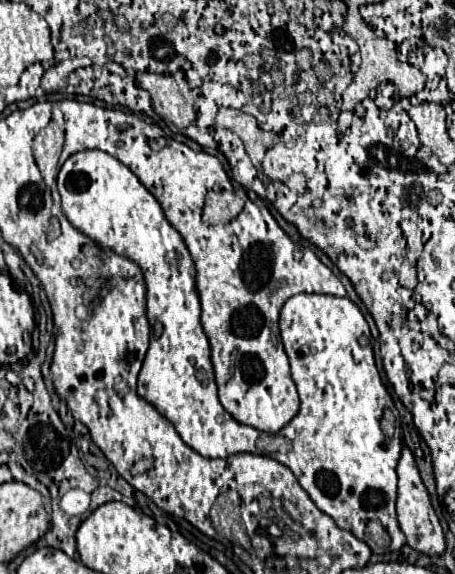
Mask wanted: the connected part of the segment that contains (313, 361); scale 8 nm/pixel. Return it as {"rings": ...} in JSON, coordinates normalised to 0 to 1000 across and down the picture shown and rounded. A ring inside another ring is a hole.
{"rings":[[[662,510],[644,514],[622,531],[613,552],[613,573],[626,615],[640,632],[640,653],[662,692],[662,709],[653,720],[653,754],[640,761],[618,751],[631,782],[618,789],[618,796],[604,800],[631,810],[648,824],[657,845],[679,859],[688,876],[710,894],[732,901],[732,908],[749,922],[771,925],[785,939],[802,943],[820,963],[877,960],[890,949],[890,932],[873,918],[873,897],[868,897],[868,869],[873,869],[868,814],[886,779],[881,725],[829,646],[820,625],[820,605],[811,598],[815,580],[798,545],[763,517]],[[846,713],[855,713],[870,730],[864,761],[851,761],[837,747],[837,726]],[[829,915],[837,915],[837,925],[851,929],[855,949],[829,946],[833,943],[833,936],[824,936]]]}

